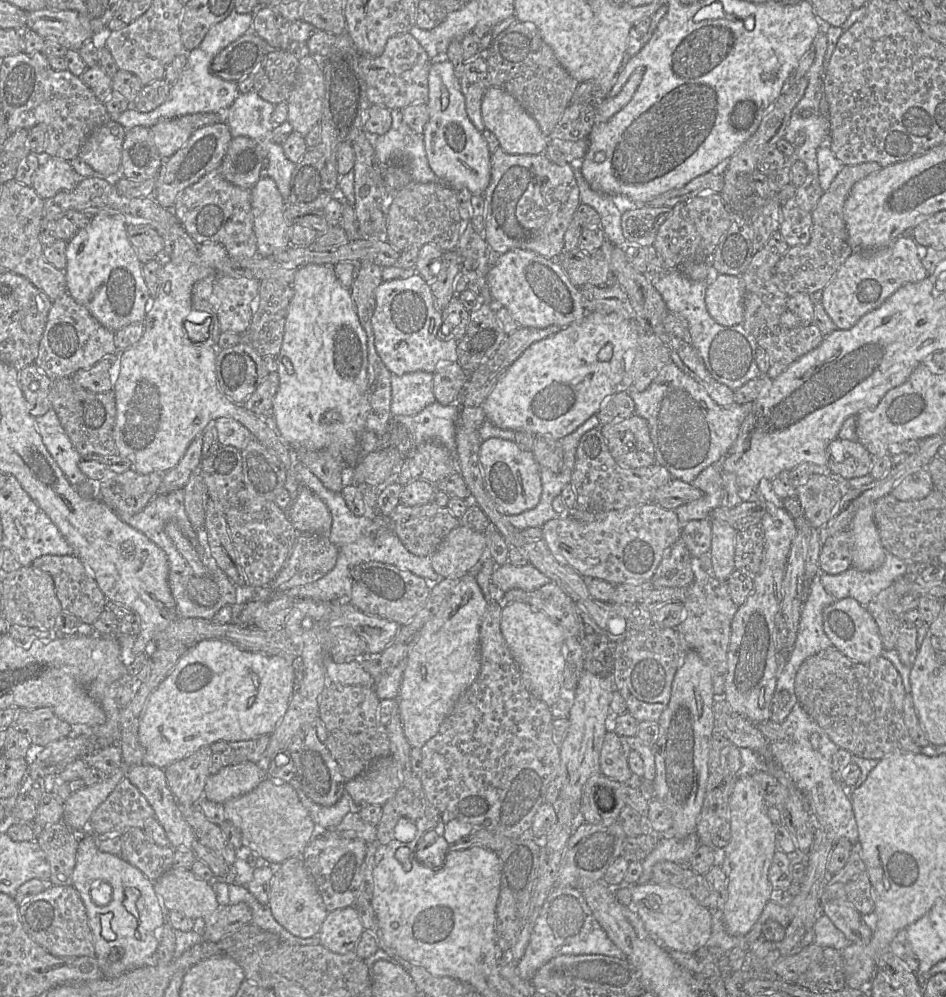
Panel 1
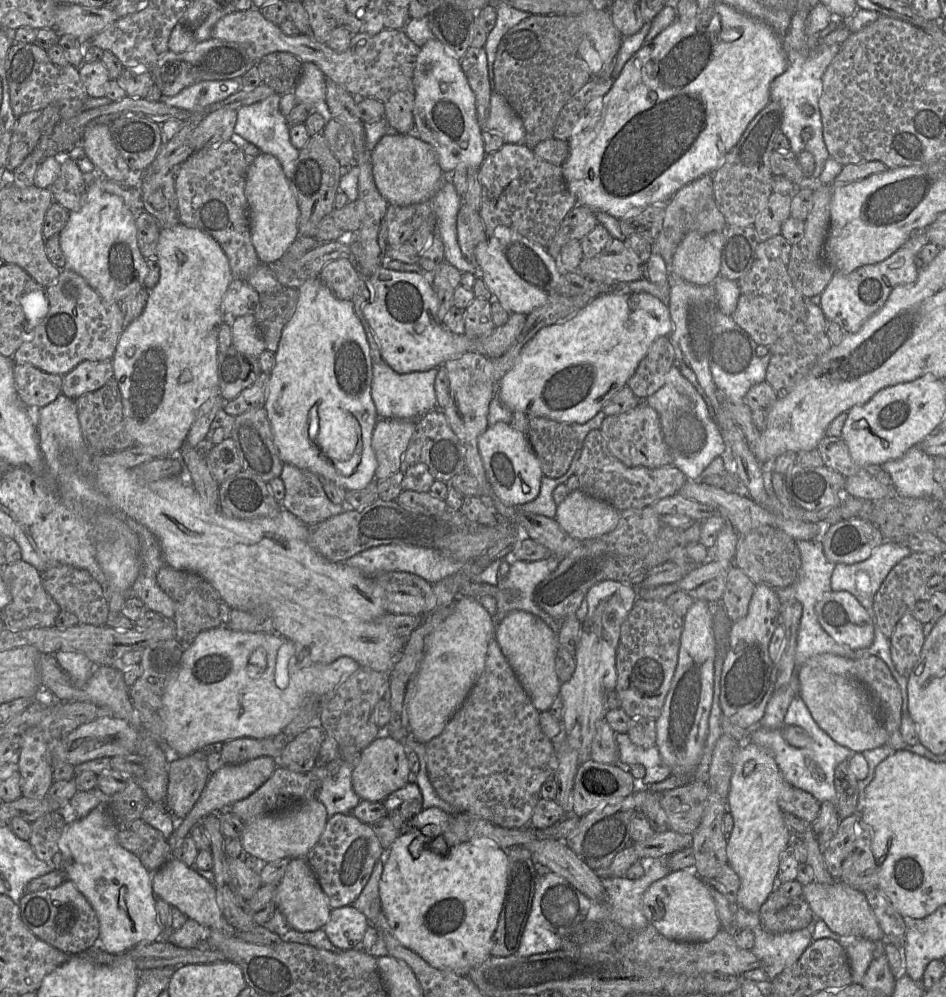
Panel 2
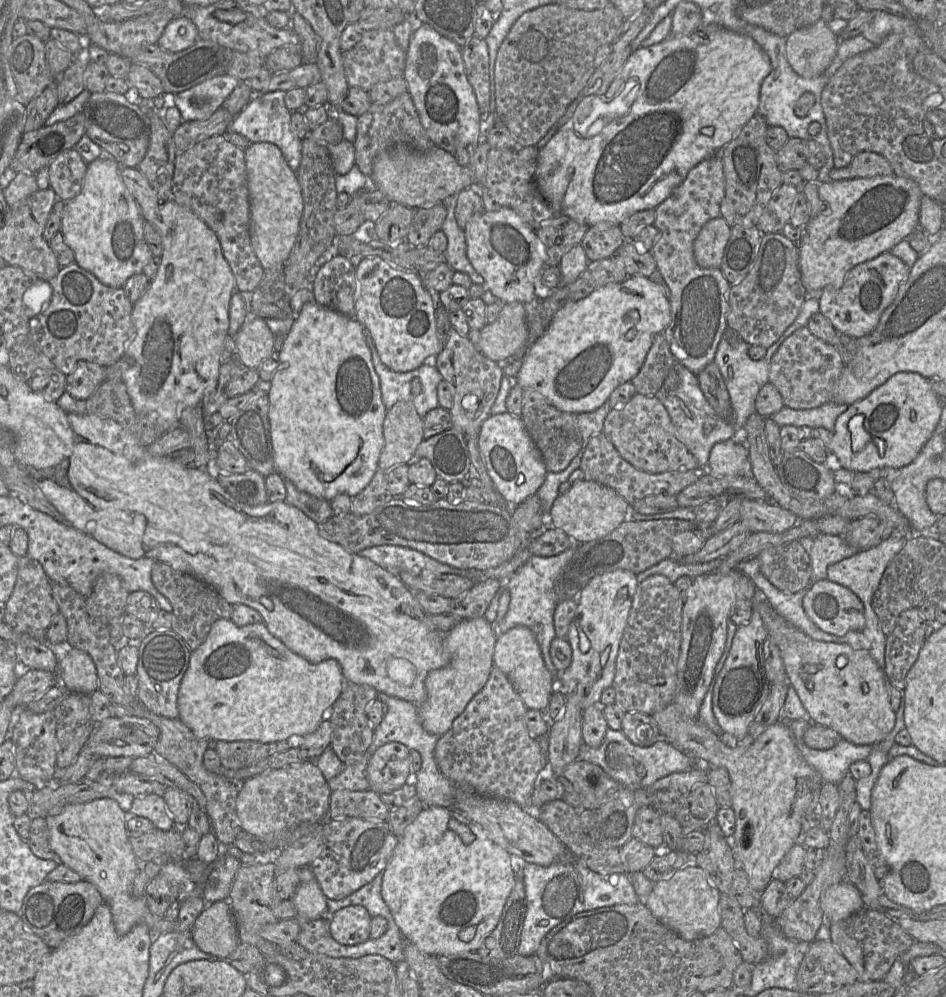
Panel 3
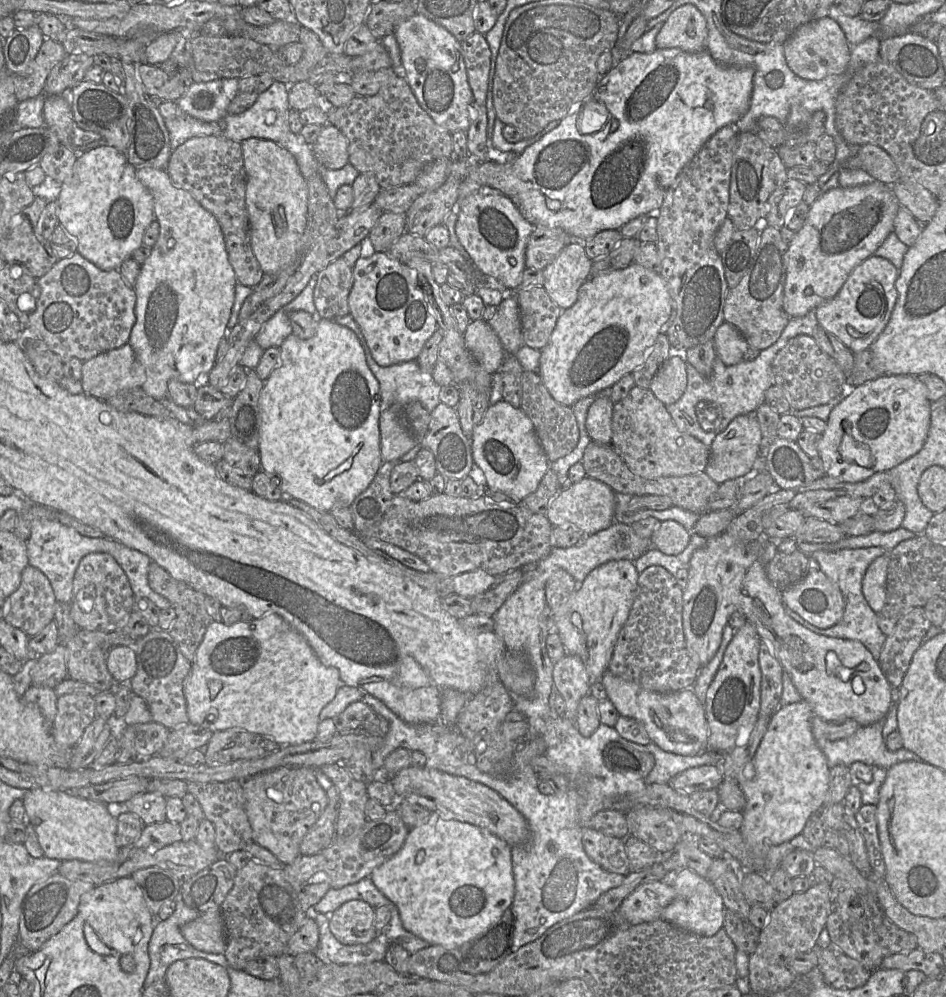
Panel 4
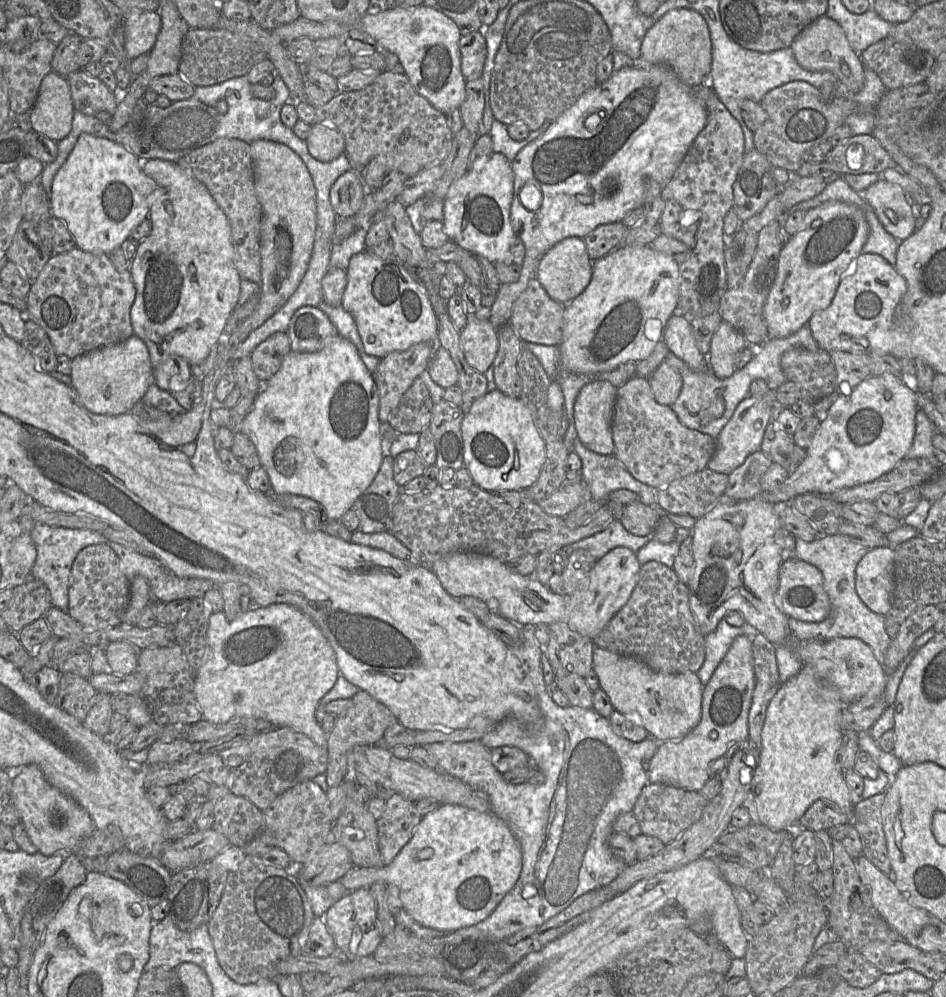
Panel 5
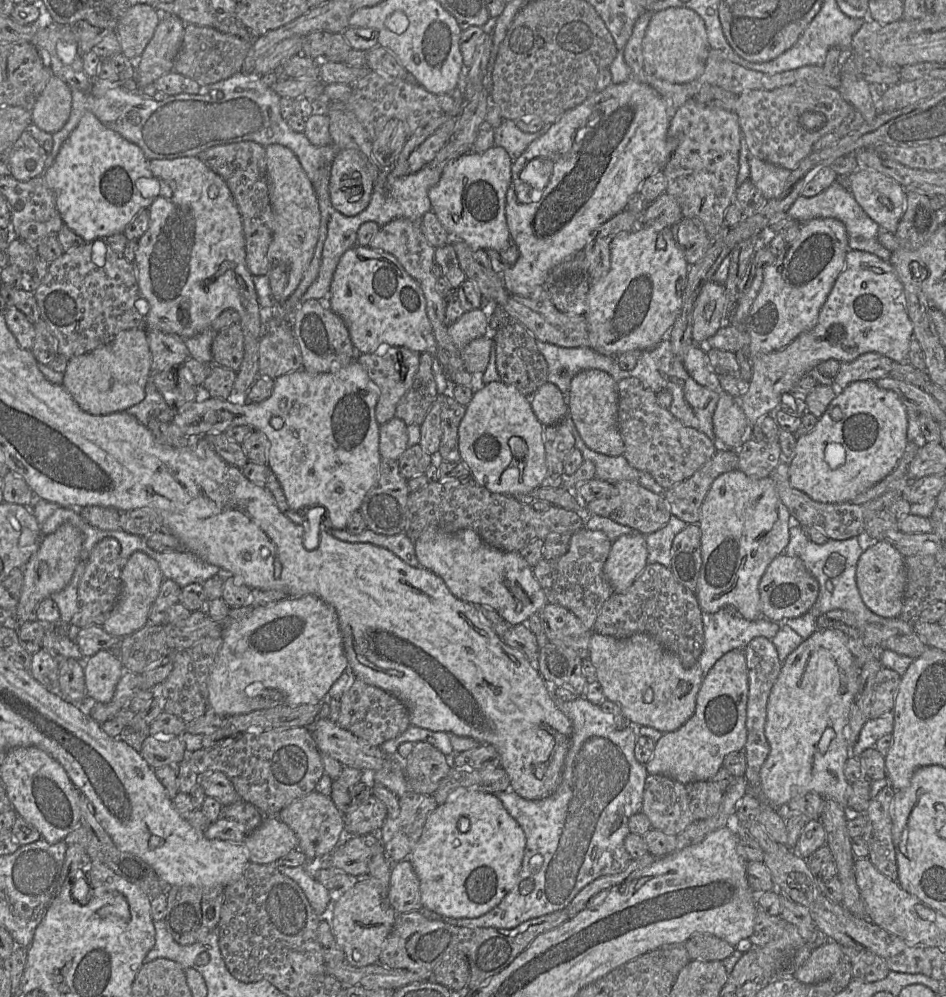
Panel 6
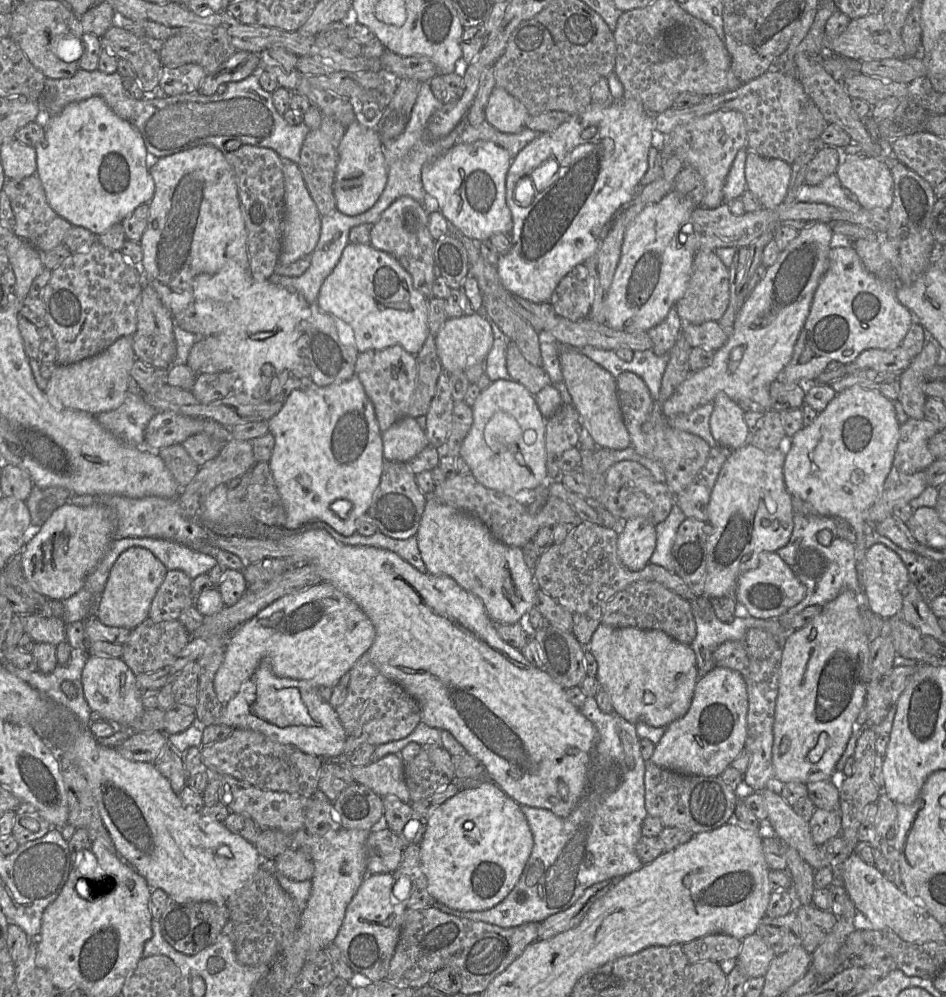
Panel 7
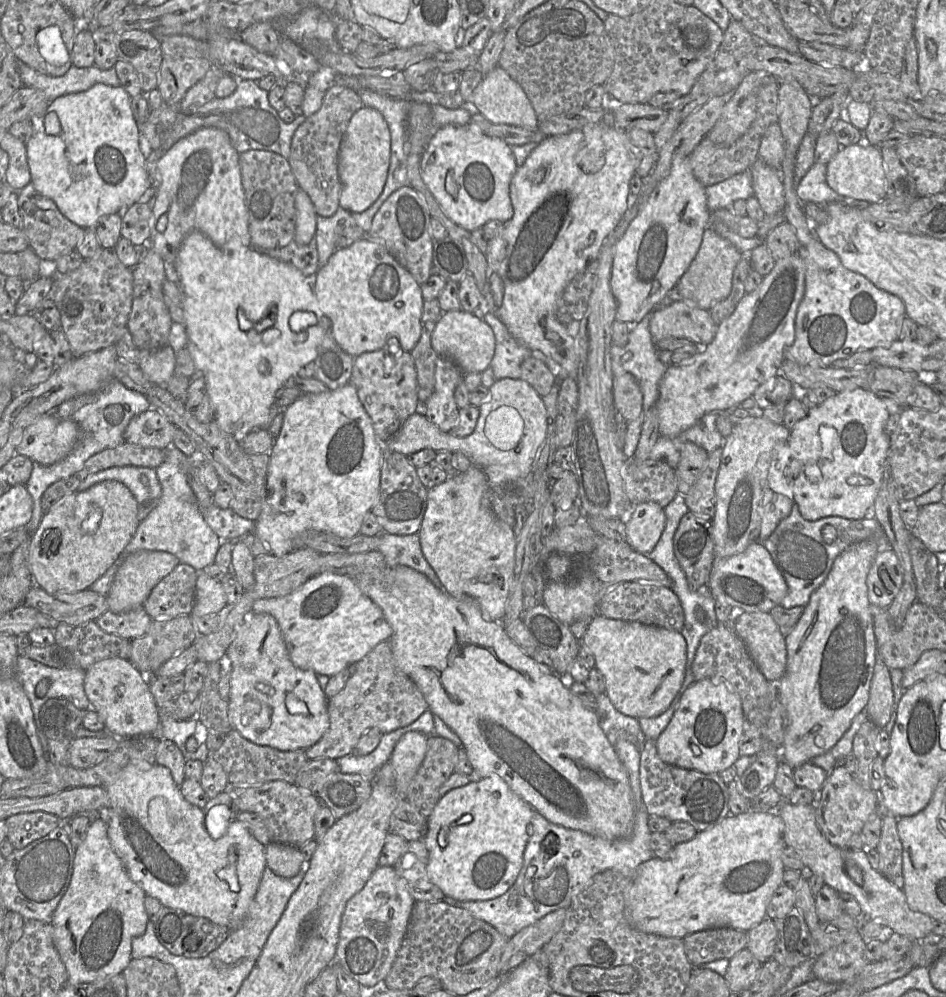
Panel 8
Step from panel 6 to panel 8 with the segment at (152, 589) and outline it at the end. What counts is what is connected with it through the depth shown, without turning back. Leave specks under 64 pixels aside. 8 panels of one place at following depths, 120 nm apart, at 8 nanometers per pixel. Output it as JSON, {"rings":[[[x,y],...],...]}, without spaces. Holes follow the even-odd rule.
{"rings":[[[139,550],[130,554],[118,568],[106,595],[108,610],[121,613],[143,606],[155,585],[167,576],[179,563],[176,556],[164,551]]]}

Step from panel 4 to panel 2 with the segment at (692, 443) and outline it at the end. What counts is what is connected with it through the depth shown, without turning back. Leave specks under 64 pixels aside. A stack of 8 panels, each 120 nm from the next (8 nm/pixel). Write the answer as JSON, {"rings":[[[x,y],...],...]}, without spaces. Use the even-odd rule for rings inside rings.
{"rings":[[[644,401],[633,409],[606,416],[599,428],[605,437],[609,451],[629,467],[658,468],[672,465],[672,457],[664,440],[659,415]]]}

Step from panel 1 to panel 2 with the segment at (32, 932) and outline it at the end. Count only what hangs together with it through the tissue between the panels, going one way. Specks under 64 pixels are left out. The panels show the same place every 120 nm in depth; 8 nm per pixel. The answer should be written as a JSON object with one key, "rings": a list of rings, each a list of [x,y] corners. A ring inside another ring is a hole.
{"rings":[[[66,880],[54,888],[25,893],[19,902],[20,917],[40,940],[69,955],[77,955],[98,945],[99,920],[75,884]]]}

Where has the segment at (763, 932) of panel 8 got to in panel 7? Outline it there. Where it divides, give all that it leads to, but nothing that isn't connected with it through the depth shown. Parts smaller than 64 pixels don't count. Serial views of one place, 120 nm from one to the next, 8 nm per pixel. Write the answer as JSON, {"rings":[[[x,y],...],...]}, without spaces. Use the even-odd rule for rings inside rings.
{"rings":[[[757,933],[746,936],[737,963],[748,978],[764,976],[776,955],[773,949]]]}

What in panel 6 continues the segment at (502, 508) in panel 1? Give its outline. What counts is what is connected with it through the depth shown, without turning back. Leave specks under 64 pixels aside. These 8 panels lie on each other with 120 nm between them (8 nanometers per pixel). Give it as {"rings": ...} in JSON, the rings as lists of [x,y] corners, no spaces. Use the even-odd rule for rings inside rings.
{"rings":[[[499,380],[490,382],[483,389],[475,392],[472,400],[466,406],[465,415],[458,428],[461,460],[470,468],[470,473],[474,480],[493,493],[506,495],[529,493],[542,485],[547,474],[546,453],[543,441],[545,426],[535,415],[530,398],[523,395],[515,386]],[[516,436],[525,442],[527,452],[514,460],[509,440],[511,437]]]}

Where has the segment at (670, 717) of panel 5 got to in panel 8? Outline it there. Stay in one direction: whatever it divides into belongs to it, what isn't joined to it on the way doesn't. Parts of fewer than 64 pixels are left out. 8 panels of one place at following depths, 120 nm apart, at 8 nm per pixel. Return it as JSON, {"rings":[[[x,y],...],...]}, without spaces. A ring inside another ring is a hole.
{"rings":[[[597,614],[580,644],[595,657],[595,667],[604,676],[606,694],[611,703],[626,716],[639,719],[661,715],[670,707],[682,687],[687,644],[678,631]]]}

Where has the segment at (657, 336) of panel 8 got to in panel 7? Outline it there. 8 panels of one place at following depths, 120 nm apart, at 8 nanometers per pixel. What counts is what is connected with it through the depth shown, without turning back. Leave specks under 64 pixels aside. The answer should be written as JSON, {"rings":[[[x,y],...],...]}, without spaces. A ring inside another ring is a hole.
{"rings":[[[707,321],[698,325],[682,323],[682,334],[692,348],[700,347],[712,351],[723,347],[729,338],[729,334],[716,321]]]}

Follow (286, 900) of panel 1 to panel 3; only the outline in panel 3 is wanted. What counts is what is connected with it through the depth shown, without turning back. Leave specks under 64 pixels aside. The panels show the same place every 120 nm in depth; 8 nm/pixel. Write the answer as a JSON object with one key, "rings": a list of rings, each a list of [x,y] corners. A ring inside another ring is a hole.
{"rings":[[[316,878],[300,882],[292,896],[297,911],[295,919],[316,920],[322,917],[330,919],[326,900]]]}

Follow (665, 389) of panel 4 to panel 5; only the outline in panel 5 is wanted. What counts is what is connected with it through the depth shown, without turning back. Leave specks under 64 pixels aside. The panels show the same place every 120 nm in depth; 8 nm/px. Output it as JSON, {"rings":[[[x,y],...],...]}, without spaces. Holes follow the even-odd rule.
{"rings":[[[662,361],[649,378],[655,400],[659,404],[673,404],[682,388],[683,380],[677,368]]]}

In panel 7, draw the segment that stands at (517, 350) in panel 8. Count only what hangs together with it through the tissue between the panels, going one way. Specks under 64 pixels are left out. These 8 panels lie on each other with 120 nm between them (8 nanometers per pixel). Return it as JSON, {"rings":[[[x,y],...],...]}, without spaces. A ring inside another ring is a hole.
{"rings":[[[483,305],[478,309],[477,314],[488,320],[493,332],[493,345],[484,361],[485,373],[492,382],[499,379],[511,379],[506,367],[506,349],[510,342],[509,338],[488,316]]]}

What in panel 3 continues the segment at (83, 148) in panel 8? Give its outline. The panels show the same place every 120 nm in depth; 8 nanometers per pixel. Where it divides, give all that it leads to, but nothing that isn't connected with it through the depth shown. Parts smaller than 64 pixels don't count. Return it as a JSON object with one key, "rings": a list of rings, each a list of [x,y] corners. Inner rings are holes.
{"rings":[[[102,150],[99,158],[87,164],[80,193],[65,202],[63,207],[60,232],[65,244],[74,253],[75,263],[93,274],[102,284],[111,288],[122,287],[129,277],[142,273],[152,257],[144,241],[143,224],[140,209],[121,179],[118,162]]]}

